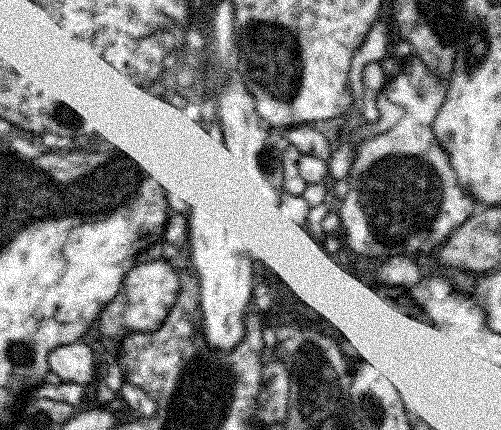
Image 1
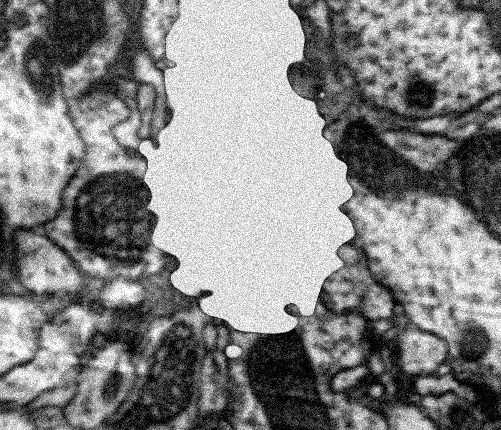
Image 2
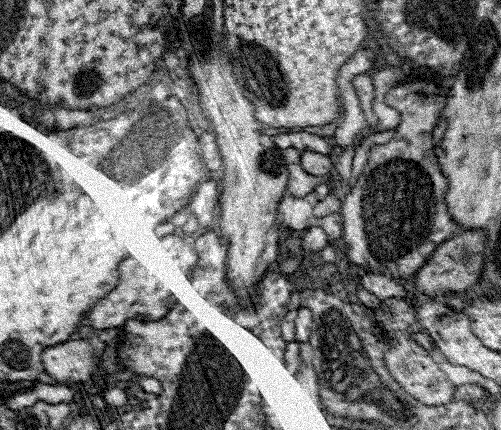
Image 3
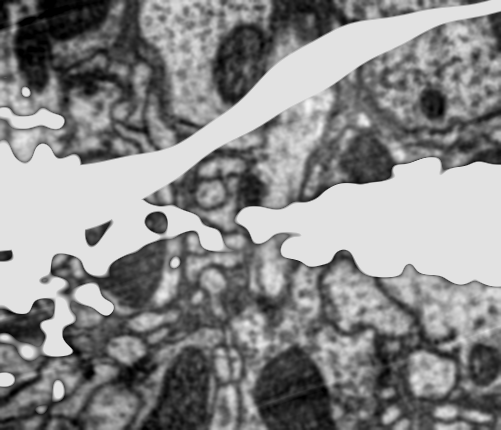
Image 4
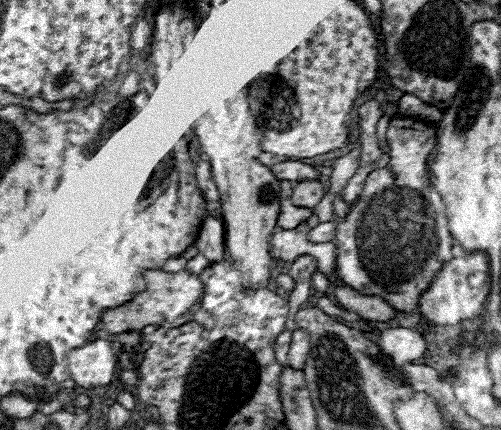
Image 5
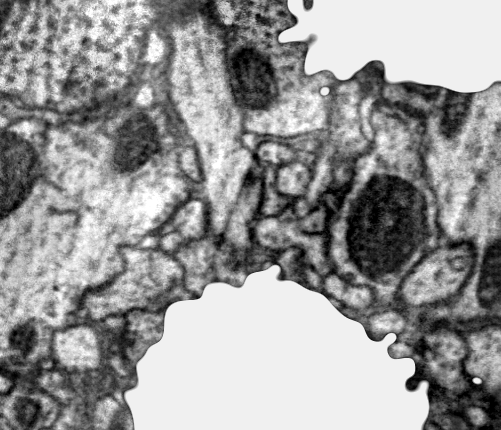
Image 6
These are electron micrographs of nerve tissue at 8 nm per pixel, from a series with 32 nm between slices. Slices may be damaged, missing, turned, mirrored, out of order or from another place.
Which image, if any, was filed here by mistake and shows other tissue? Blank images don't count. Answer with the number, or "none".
none

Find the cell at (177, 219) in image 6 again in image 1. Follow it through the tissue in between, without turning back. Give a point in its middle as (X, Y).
(175, 234)

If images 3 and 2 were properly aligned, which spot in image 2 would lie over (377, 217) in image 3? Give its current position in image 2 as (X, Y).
(135, 228)

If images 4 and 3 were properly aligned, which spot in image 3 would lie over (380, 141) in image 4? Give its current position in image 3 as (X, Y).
(139, 113)

